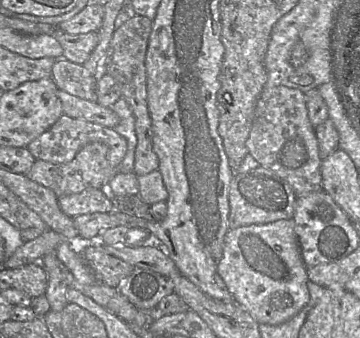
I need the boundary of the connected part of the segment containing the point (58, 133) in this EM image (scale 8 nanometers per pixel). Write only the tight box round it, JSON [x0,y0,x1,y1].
[27,114,127,171]

